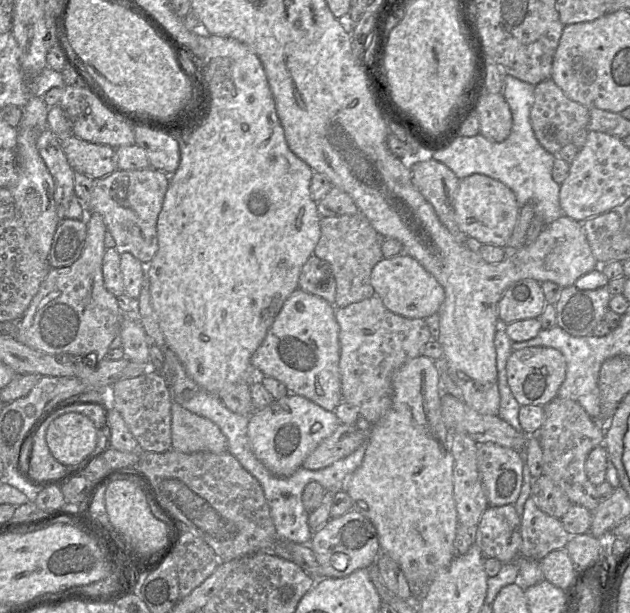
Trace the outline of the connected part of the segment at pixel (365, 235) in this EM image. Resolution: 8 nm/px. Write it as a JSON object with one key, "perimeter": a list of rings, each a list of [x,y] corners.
{"perimeter":[[[361,213],[321,217],[320,230],[321,236],[313,254],[330,265],[336,282],[335,309],[375,296],[375,290],[371,284],[371,272],[374,266],[383,259],[384,237]]]}

